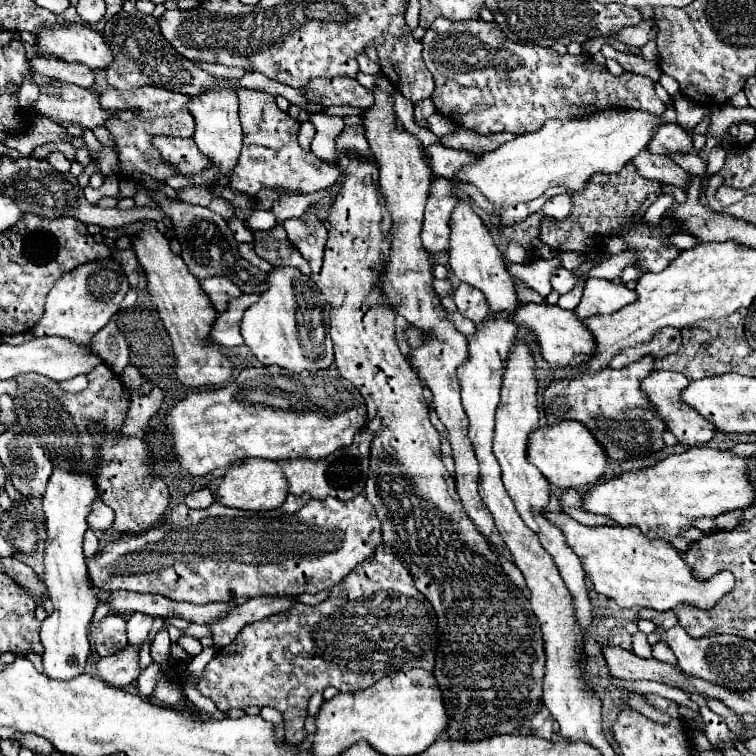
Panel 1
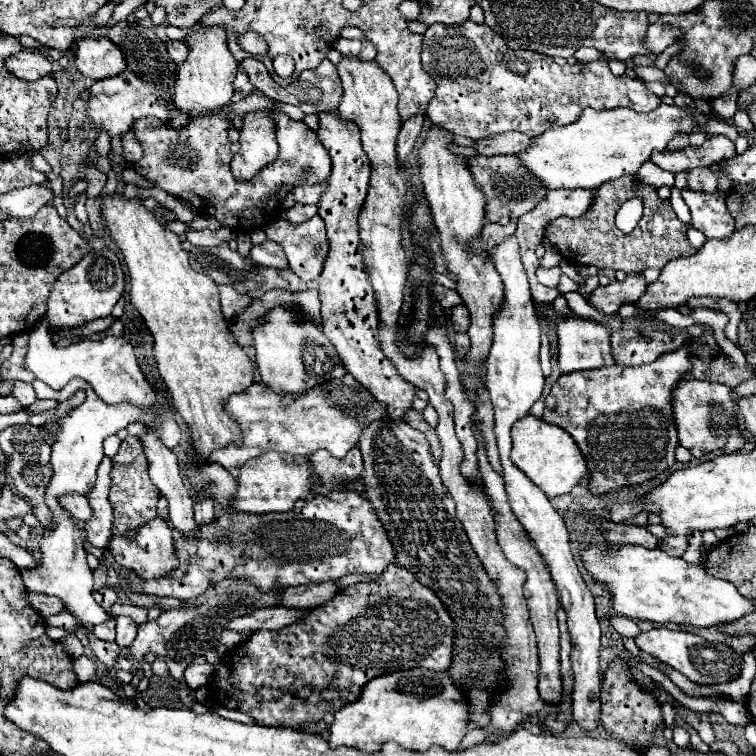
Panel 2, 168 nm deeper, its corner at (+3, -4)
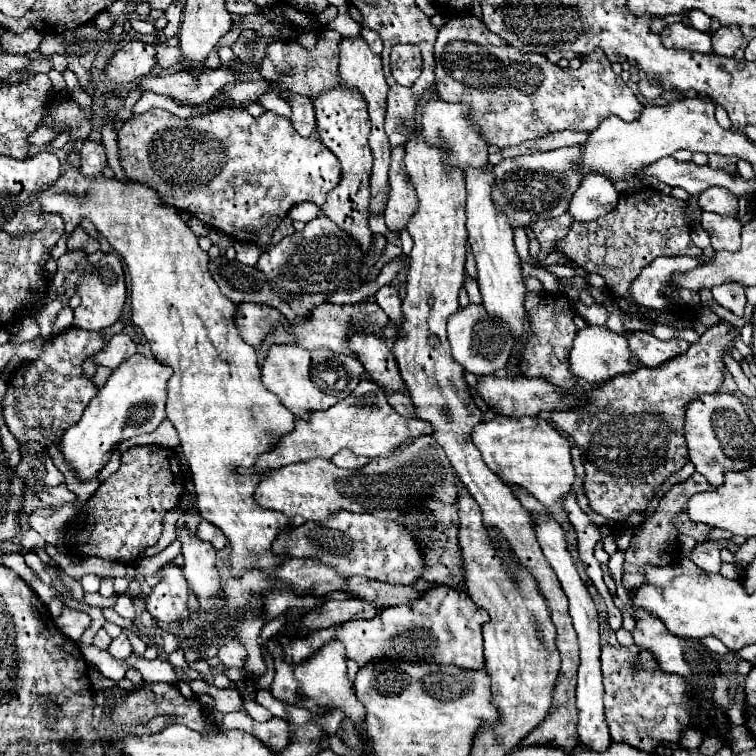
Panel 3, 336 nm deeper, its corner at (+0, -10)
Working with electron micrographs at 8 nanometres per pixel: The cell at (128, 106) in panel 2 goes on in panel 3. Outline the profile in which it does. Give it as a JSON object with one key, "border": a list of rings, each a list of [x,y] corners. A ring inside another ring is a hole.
{"border":[[[215,68],[215,70],[207,70],[203,74],[203,80],[191,80],[191,76],[187,76],[185,72],[175,72],[167,76],[145,76],[133,86],[141,88],[143,92],[155,92],[155,94],[169,96],[177,104],[197,106],[197,104],[211,100],[211,96],[219,88],[223,88],[225,84],[233,84],[235,80],[237,78],[233,70]]]}

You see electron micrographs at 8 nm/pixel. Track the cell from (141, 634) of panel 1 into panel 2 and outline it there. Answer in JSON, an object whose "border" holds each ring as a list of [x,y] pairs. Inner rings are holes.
{"border":[[[118,616],[116,618],[116,644],[120,648],[128,648],[136,638],[136,624],[132,618]]]}

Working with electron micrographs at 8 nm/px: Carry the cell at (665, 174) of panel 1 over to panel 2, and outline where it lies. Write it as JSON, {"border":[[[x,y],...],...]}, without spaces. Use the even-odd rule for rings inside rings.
{"border":[[[690,188],[682,190],[682,198],[692,212],[692,226],[706,238],[728,240],[734,234],[734,218],[726,208],[724,194],[704,194]]]}

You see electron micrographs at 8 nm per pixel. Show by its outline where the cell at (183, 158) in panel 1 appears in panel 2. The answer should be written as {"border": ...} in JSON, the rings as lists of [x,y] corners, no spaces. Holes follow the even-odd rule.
{"border":[[[220,110],[220,114],[206,114],[200,118],[188,118],[188,124],[182,128],[172,128],[168,122],[160,122],[158,118],[140,118],[134,122],[132,132],[136,134],[144,156],[140,162],[134,162],[134,170],[150,180],[156,188],[186,200],[200,214],[212,216],[220,222],[220,226],[232,228],[236,232],[254,232],[268,222],[272,222],[280,210],[280,190],[282,186],[314,186],[330,176],[330,156],[324,146],[318,142],[314,130],[310,130],[304,122],[292,120],[288,114],[280,110],[270,110],[270,118],[276,124],[276,140],[280,146],[280,154],[276,162],[264,166],[256,178],[242,182],[236,180],[230,172],[230,138],[228,130],[232,120],[228,112]]]}

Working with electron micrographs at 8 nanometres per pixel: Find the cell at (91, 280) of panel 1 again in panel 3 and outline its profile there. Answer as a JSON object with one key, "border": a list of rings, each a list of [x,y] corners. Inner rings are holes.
{"border":[[[107,252],[107,254],[103,254],[103,258],[99,262],[93,264],[93,272],[81,272],[75,294],[81,298],[81,304],[73,310],[75,312],[75,320],[73,320],[75,328],[103,330],[103,328],[109,328],[113,322],[117,322],[123,312],[125,298],[127,298],[125,276],[123,276],[123,266],[121,266],[119,256],[113,252]]]}

